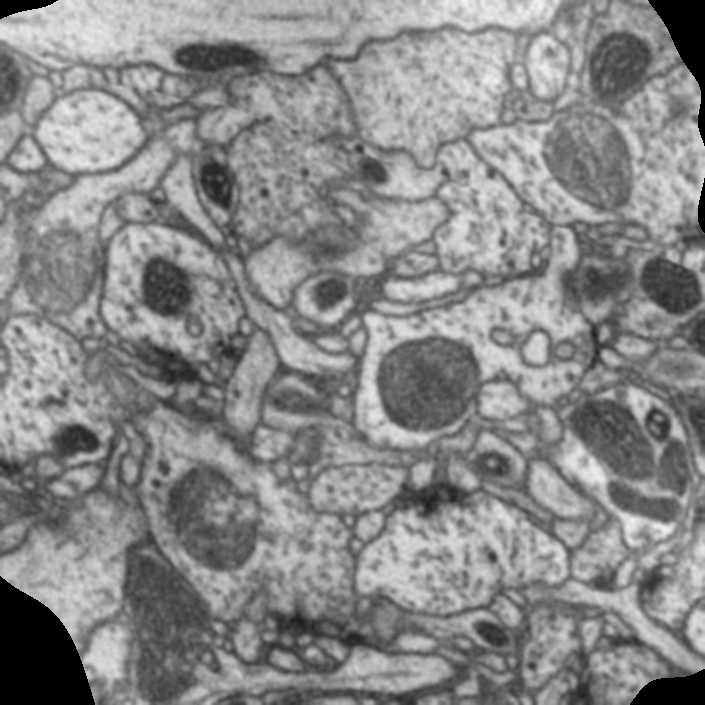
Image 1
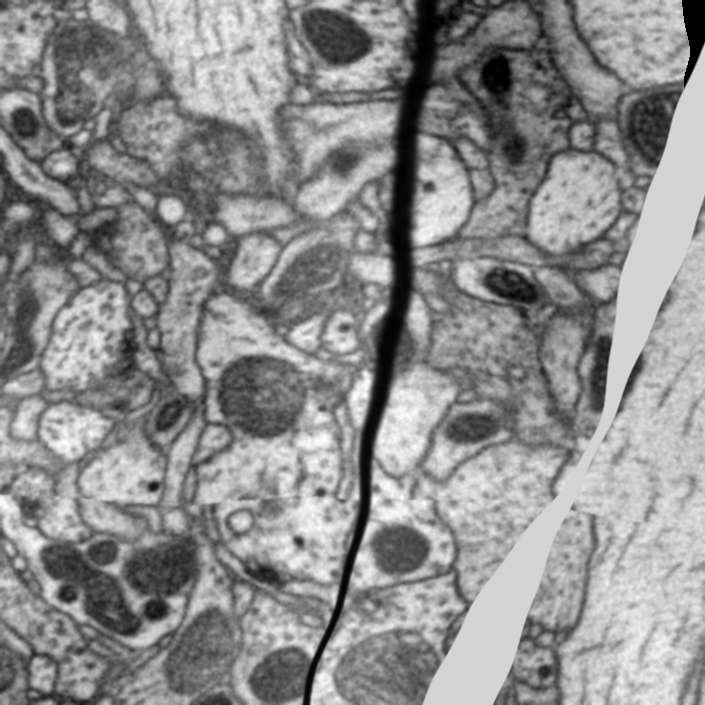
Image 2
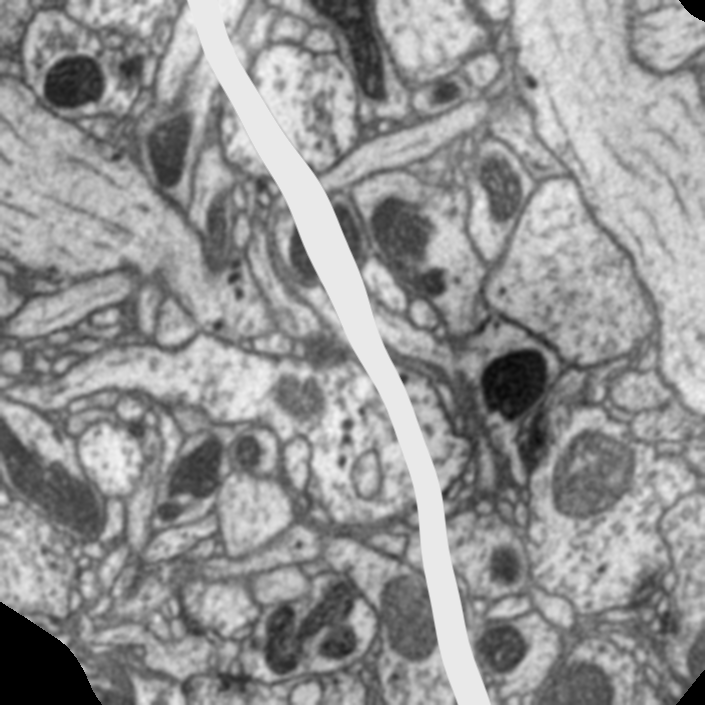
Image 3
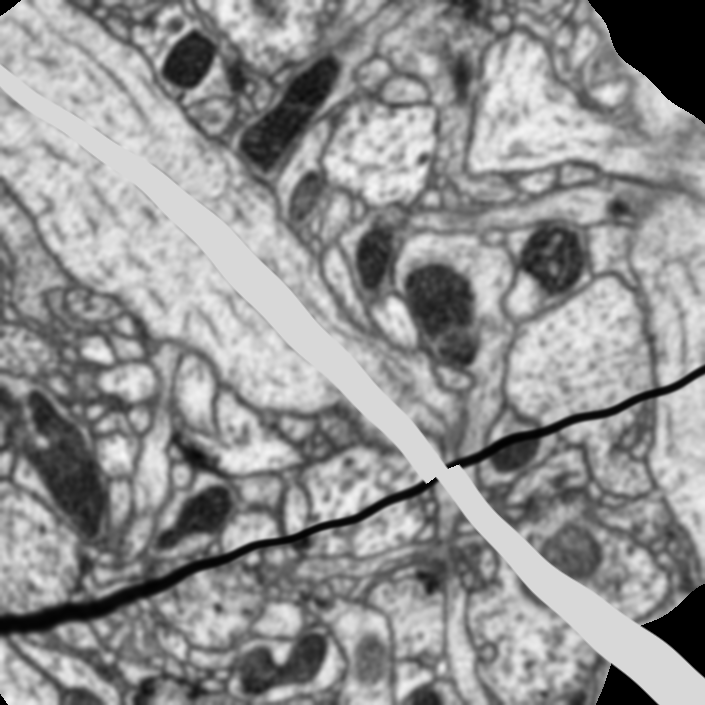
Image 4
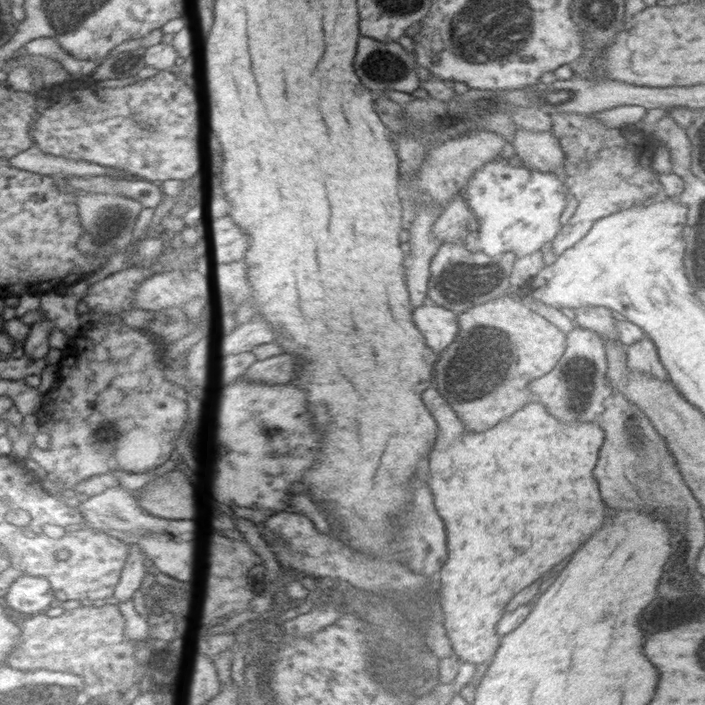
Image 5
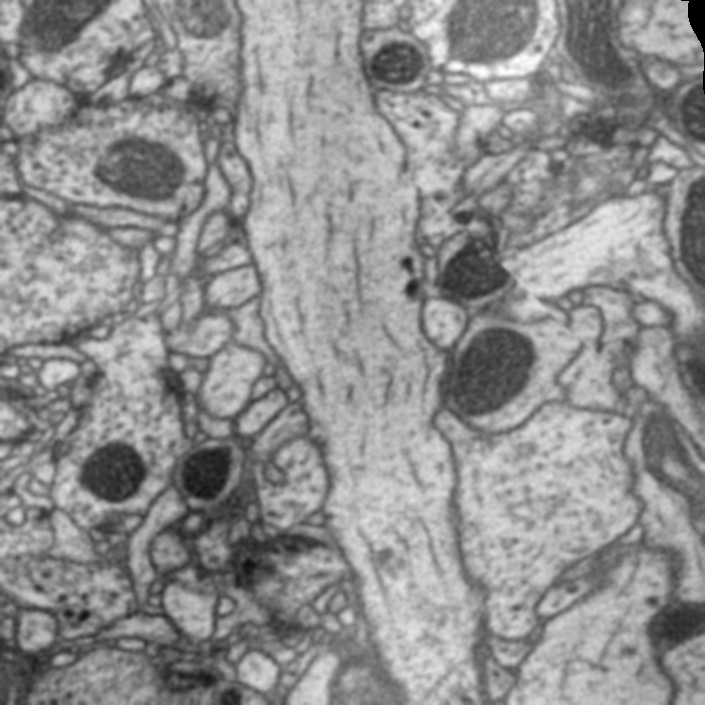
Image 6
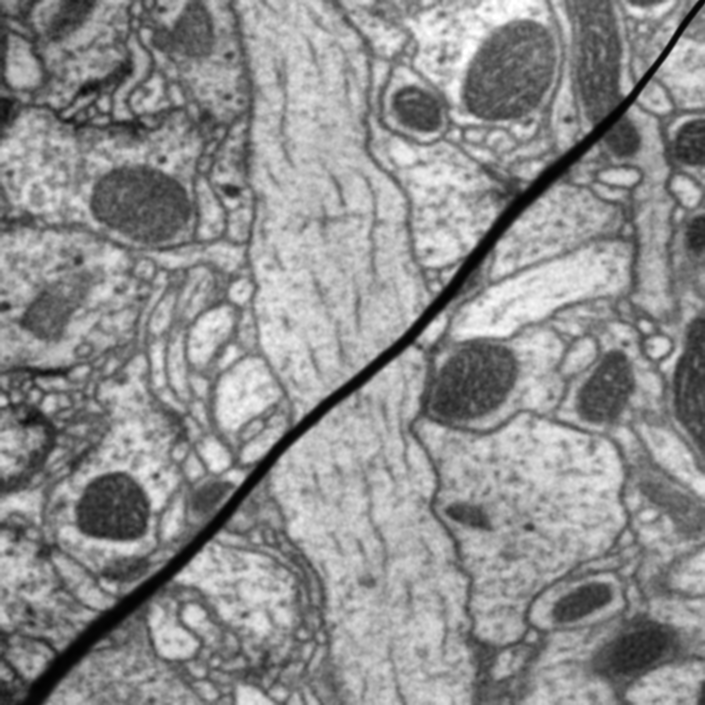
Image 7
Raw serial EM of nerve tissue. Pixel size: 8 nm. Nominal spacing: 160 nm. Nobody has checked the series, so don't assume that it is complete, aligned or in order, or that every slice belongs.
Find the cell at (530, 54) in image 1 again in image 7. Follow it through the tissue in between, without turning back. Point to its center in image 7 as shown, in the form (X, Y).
(524, 505)

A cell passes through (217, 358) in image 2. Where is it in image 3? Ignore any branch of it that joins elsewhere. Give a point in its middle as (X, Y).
(342, 408)

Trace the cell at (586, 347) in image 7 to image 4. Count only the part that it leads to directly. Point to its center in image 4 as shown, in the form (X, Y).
(552, 270)

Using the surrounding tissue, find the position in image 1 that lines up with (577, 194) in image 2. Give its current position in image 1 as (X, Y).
(90, 129)

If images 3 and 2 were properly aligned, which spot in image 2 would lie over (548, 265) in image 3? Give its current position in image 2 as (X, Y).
(489, 490)

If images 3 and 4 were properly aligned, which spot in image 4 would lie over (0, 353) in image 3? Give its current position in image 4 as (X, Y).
(25, 336)

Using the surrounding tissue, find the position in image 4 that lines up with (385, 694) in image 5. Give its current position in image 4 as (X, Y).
(606, 571)

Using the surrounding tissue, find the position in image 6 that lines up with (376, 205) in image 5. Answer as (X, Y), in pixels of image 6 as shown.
(387, 215)

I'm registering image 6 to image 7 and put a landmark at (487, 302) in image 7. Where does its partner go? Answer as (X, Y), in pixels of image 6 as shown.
(516, 290)

